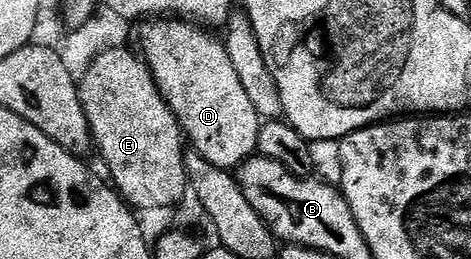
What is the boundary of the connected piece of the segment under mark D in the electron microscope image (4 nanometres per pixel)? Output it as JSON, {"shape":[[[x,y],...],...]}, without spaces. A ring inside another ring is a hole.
{"shape":[[[149,20],[142,26],[145,26],[141,30],[140,46],[143,61],[157,84],[157,93],[163,96],[177,118],[188,145],[221,170],[232,171],[254,157],[263,119],[255,112],[255,104],[251,104],[251,99],[247,97],[247,91],[235,73],[235,64],[231,64],[231,56],[227,56],[224,41],[220,37],[212,38],[208,29],[189,20]]]}

